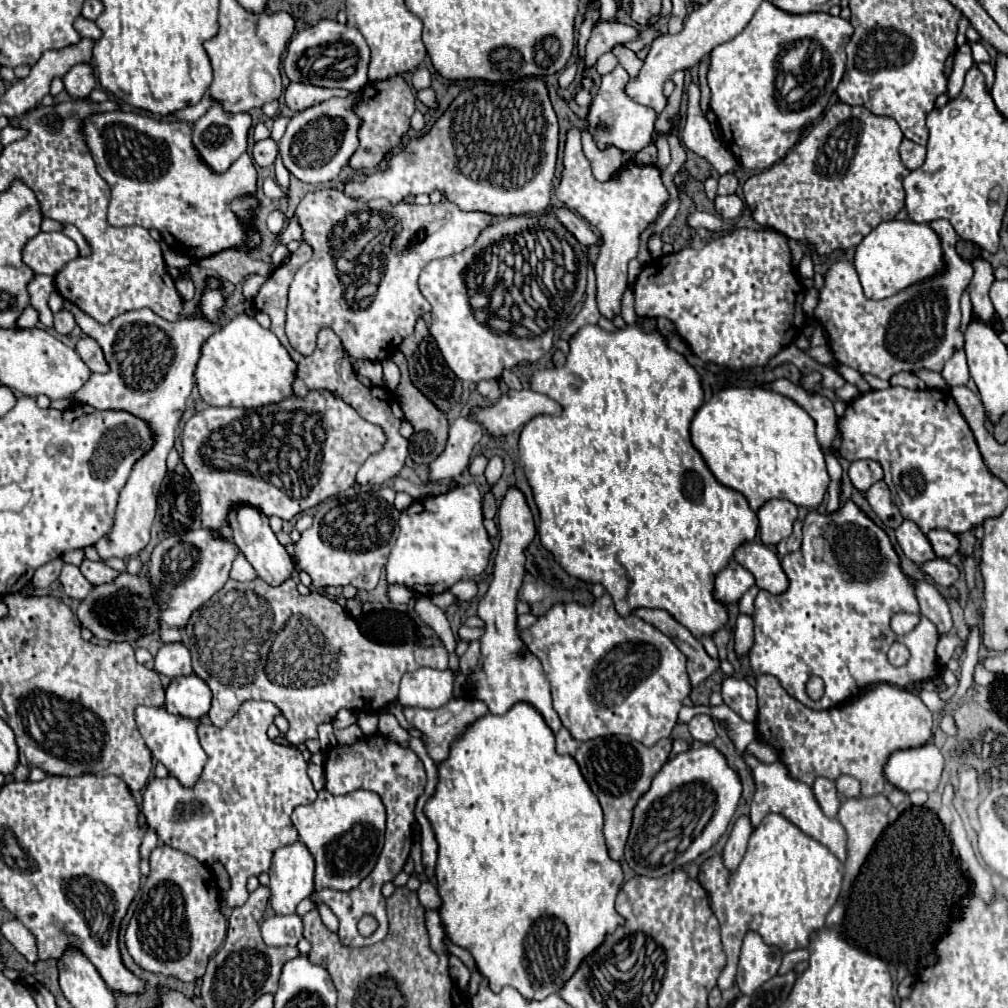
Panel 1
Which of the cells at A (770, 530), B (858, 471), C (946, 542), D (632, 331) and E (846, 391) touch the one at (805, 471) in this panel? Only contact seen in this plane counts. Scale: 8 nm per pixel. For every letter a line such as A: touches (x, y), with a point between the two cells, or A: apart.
A: touches (778, 498)
B: apart
C: apart
D: touches (710, 468)
E: apart

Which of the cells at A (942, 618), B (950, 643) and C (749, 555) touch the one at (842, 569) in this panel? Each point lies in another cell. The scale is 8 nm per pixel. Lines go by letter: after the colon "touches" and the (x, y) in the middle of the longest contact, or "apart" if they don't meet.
A: touches (914, 592)
B: touches (935, 652)
C: touches (786, 578)

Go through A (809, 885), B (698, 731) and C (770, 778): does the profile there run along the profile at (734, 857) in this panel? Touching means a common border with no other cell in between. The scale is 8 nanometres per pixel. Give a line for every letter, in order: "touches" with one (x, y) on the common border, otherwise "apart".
A: touches (742, 855)
B: apart
C: touches (750, 821)

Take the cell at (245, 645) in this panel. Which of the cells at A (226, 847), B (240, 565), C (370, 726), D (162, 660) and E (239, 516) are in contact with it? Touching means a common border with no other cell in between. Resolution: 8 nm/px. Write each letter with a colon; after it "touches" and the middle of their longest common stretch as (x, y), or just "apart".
A: touches (259, 699)
B: touches (242, 581)
C: touches (368, 711)
D: touches (190, 657)
E: touches (270, 584)

